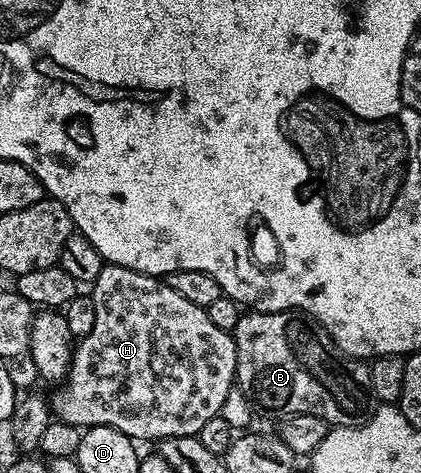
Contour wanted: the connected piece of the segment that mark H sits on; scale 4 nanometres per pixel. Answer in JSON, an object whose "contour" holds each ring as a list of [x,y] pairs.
{"contour":[[[106,263],[103,264],[100,275],[92,283],[92,289],[94,289],[92,290],[92,296],[94,298],[94,302],[96,303],[96,323],[92,323],[92,331],[88,331],[88,335],[84,335],[83,337],[81,337],[77,344],[75,344],[74,358],[72,359],[72,363],[70,364],[70,370],[68,371],[66,380],[61,382],[61,384],[59,384],[57,388],[55,388],[58,390],[55,391],[54,397],[51,396],[49,398],[50,408],[52,410],[53,416],[57,418],[57,420],[63,421],[64,423],[72,423],[73,425],[77,425],[79,427],[107,425],[108,427],[112,427],[116,431],[120,431],[124,435],[128,435],[138,443],[141,443],[141,441],[151,441],[151,443],[157,443],[159,441],[163,441],[165,437],[199,436],[201,428],[204,427],[205,423],[213,417],[219,416],[221,408],[224,407],[224,399],[227,398],[230,390],[233,390],[235,388],[236,378],[234,376],[234,372],[236,371],[236,343],[234,342],[233,336],[231,336],[231,334],[229,333],[225,333],[224,331],[220,331],[220,327],[216,327],[216,323],[212,323],[212,319],[208,319],[208,315],[206,314],[205,309],[196,307],[196,303],[188,303],[188,299],[184,299],[183,297],[181,297],[177,291],[172,291],[172,287],[168,287],[165,280],[156,277],[150,277],[147,273],[137,273],[136,271],[132,271],[128,267],[120,267],[119,265]]]}

